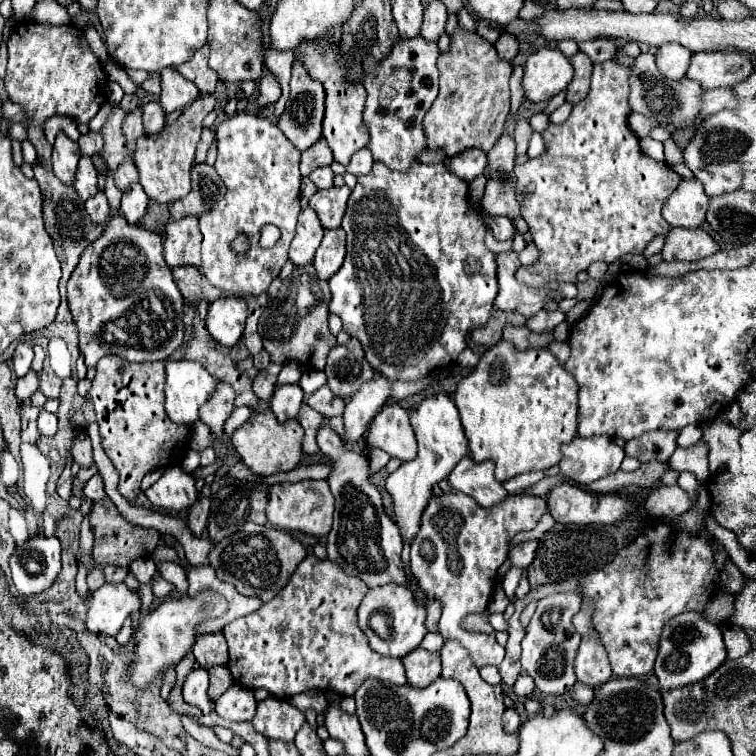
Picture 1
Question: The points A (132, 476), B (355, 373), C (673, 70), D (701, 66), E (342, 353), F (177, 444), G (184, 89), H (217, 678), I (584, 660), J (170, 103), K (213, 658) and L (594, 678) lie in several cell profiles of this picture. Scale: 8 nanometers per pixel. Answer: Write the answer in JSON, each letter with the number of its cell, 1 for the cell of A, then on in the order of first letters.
{"A":1,"B":2,"C":3,"D":4,"E":2,"F":1,"G":5,"H":6,"I":7,"J":5,"K":8,"L":7}

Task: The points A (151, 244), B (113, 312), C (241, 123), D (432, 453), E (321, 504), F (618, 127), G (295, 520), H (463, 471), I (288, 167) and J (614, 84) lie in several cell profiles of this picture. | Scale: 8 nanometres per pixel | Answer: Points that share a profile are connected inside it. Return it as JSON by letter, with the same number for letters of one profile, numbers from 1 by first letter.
{"A":1,"B":1,"C":2,"D":3,"E":4,"F":5,"G":4,"H":6,"I":2,"J":5}

